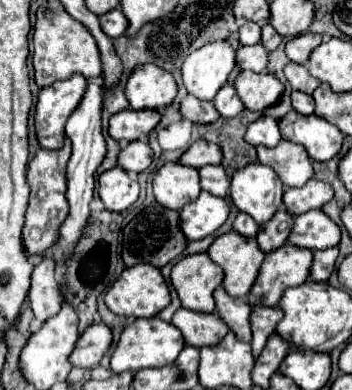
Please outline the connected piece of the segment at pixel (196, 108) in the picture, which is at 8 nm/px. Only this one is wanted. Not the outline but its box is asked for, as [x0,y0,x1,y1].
[180,95,220,125]

